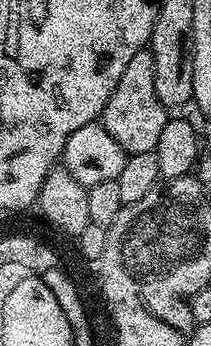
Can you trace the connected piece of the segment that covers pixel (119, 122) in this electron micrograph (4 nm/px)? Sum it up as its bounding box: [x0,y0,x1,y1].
[101,49,168,155]

